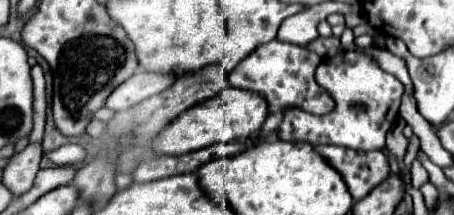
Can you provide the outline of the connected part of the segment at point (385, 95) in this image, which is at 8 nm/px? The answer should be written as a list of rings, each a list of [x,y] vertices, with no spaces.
[[[347,50],[331,58],[323,58],[315,71],[315,80],[323,84],[335,100],[335,110],[325,116],[303,112],[301,108],[285,108],[283,122],[277,128],[281,140],[309,140],[311,144],[337,144],[353,150],[383,150],[387,130],[397,118],[403,84],[379,68],[377,60],[369,54]]]

